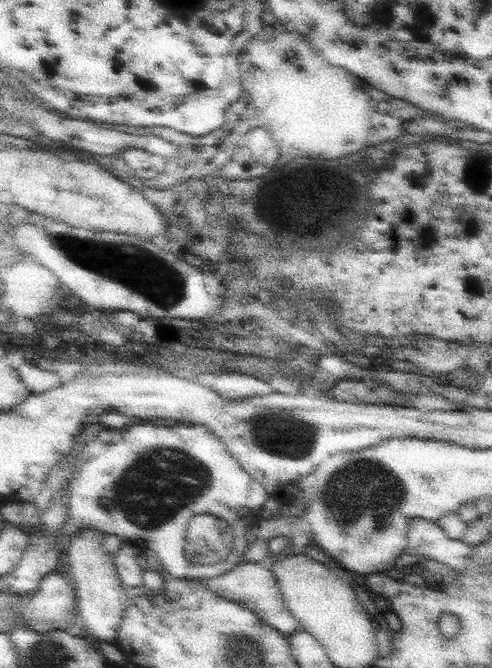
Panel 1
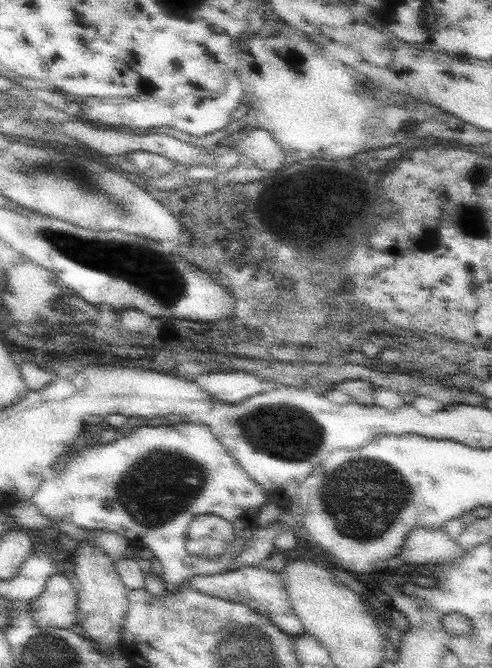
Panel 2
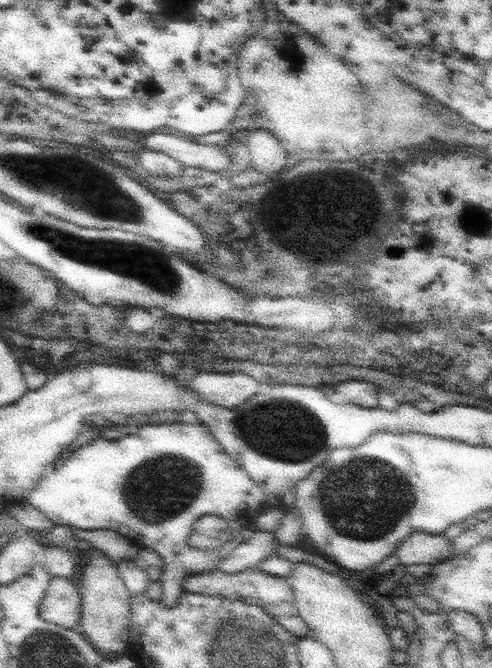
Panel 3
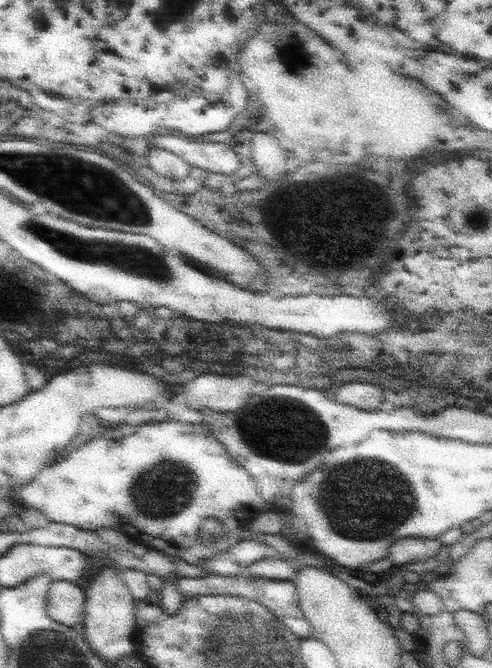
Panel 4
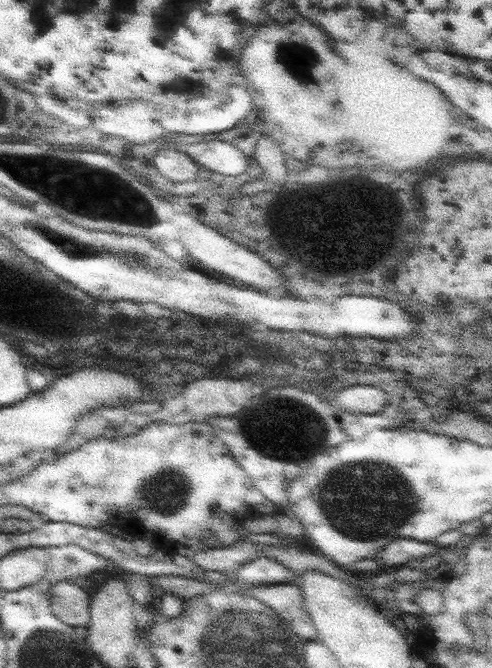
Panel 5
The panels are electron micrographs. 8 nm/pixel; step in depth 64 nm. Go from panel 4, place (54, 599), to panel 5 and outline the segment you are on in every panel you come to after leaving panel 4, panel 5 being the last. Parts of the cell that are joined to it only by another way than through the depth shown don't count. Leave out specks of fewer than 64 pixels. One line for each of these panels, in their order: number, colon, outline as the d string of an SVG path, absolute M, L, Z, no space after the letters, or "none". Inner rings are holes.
5: M63 582L51 590L51 610L65 624L87 628L91 622L91 598L87 590L75 582Z

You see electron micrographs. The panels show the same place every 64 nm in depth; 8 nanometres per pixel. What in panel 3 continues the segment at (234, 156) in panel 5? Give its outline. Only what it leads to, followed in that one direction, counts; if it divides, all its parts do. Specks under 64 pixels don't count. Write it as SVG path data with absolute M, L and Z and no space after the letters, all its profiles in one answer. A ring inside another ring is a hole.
M151 134L143 146L155 152L165 152L185 166L197 166L209 172L225 172L231 168L229 154L223 146L199 146L171 134Z

